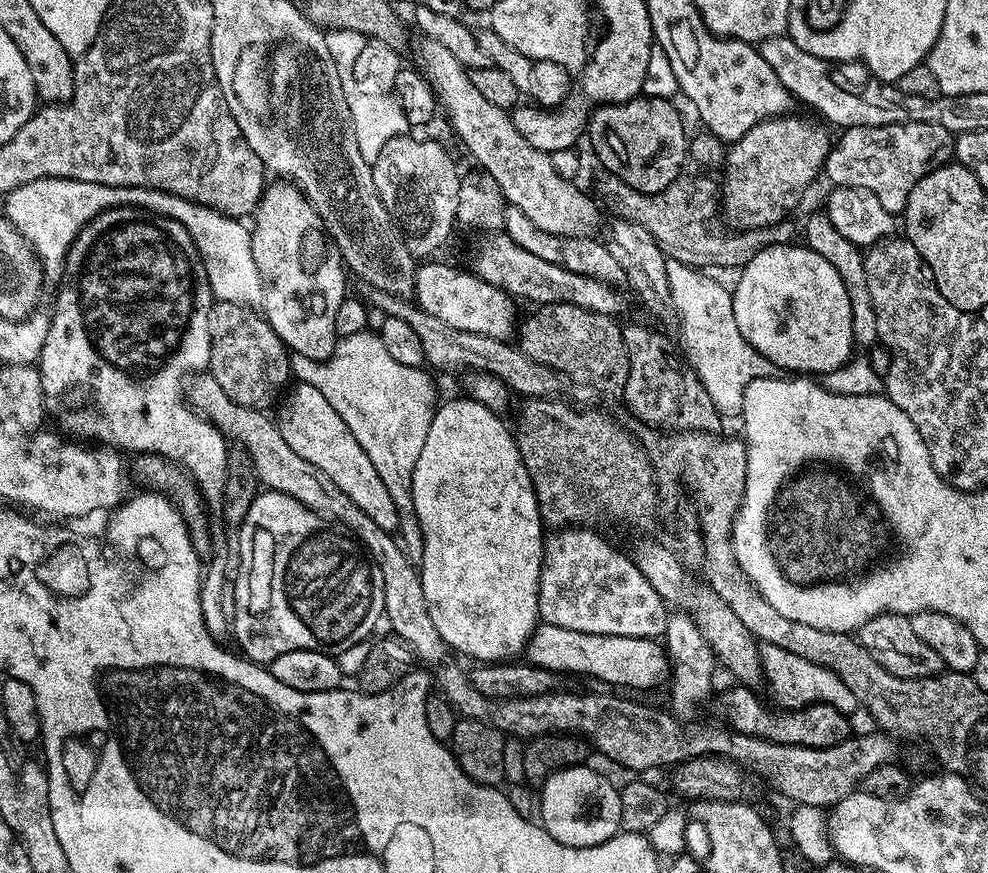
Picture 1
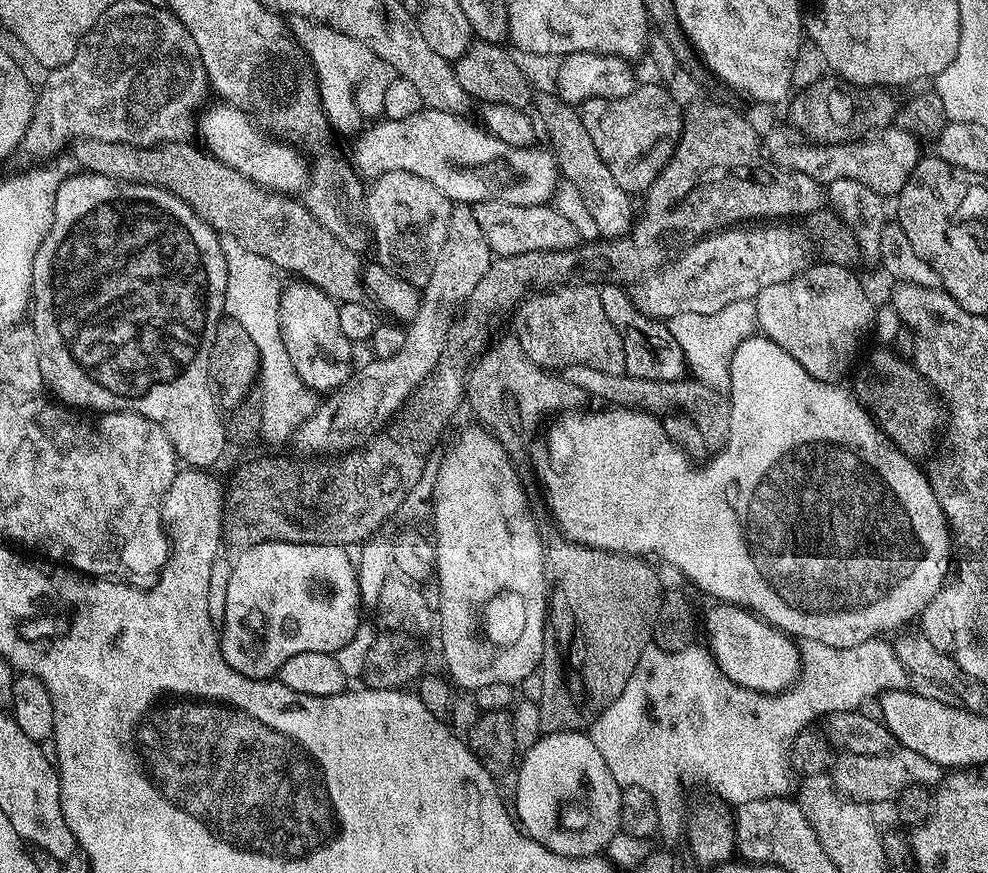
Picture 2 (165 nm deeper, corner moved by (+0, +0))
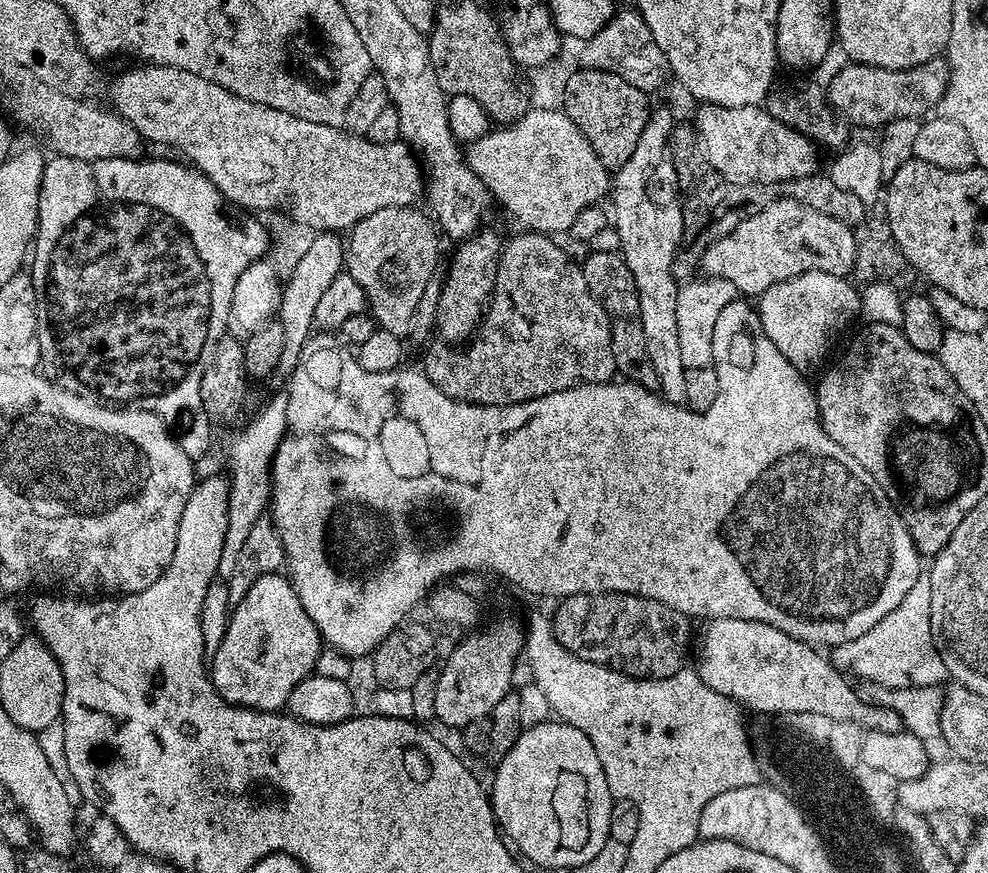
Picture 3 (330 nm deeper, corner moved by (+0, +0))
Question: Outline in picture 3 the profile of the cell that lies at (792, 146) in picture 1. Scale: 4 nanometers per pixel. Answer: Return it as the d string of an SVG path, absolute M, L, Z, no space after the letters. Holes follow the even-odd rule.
M944 58L927 60L913 68L879 68L855 62L845 65L833 74L832 81L827 81L828 103L849 125L860 128L880 130L895 120L927 117L939 105L948 85L948 61Z

